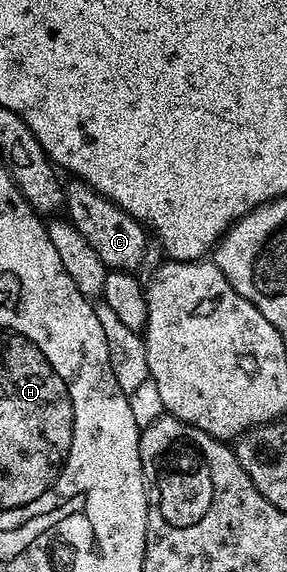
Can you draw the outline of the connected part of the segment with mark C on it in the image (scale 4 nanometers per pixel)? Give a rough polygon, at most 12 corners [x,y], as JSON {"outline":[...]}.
{"outline":[[80,179],[65,214],[103,265],[137,272],[147,228]]}

